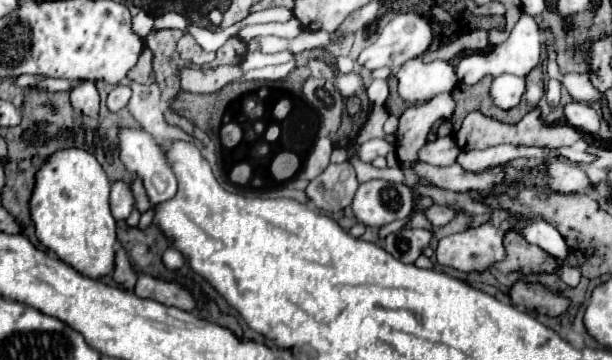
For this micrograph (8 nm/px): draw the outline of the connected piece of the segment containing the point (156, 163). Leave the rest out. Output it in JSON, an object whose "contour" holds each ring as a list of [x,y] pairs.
{"contour":[[[132,128],[120,130],[120,158],[122,158],[124,166],[128,168],[128,172],[134,172],[136,178],[142,180],[146,196],[150,200],[150,208],[142,214],[140,224],[138,224],[140,228],[146,228],[148,224],[152,224],[156,208],[176,196],[178,180],[174,176],[174,170],[170,168],[170,162],[166,160],[166,152],[164,152],[162,144],[156,138],[152,138],[150,134],[146,134],[144,130],[132,130]]]}

